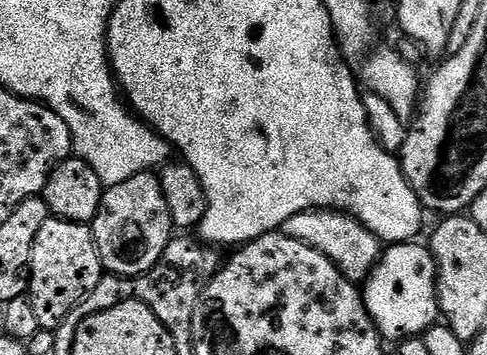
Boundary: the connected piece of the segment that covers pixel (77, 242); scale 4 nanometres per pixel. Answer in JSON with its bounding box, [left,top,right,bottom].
[30,218,104,330]

